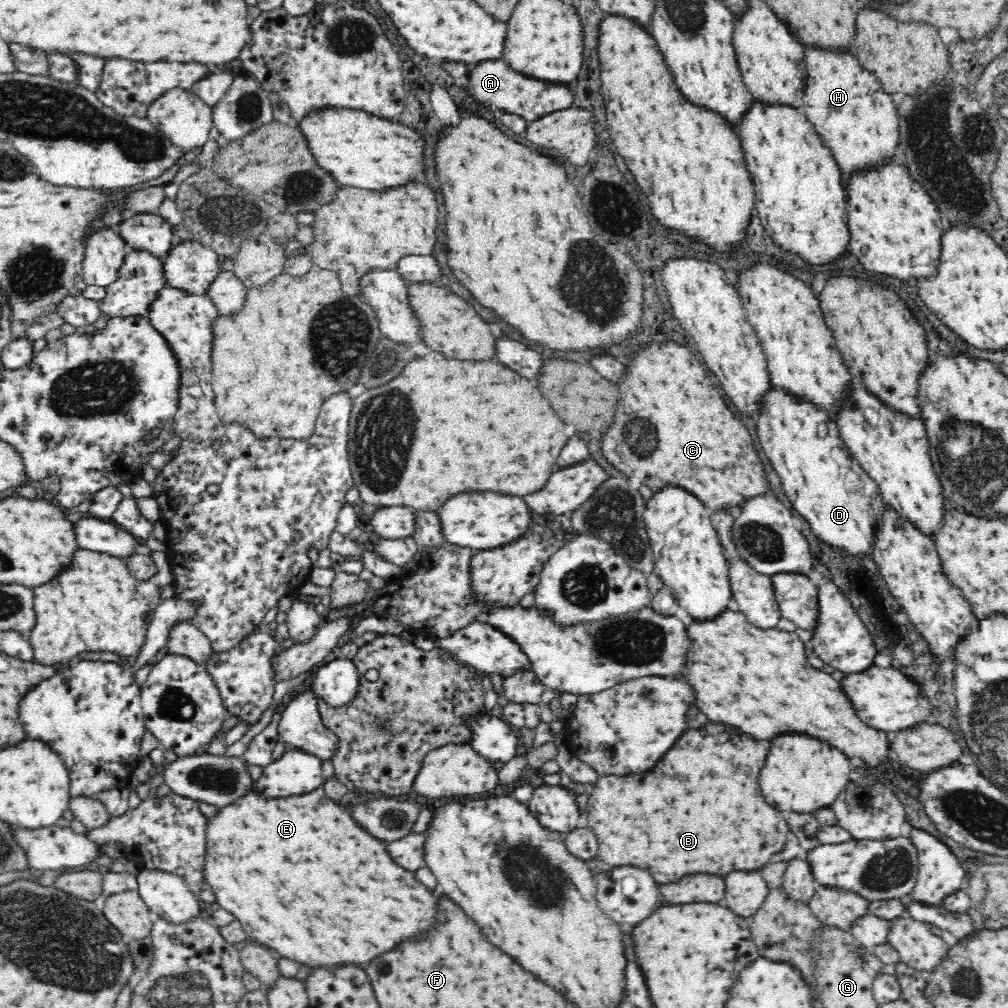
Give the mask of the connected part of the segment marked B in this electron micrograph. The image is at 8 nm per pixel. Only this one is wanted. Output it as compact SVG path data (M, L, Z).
M708 724L708 726L702 726L700 730L688 730L684 734L682 740L678 740L674 744L674 748L662 758L662 762L658 762L658 766L654 766L650 772L646 774L632 774L632 776L599 776L598 780L594 783L594 792L590 796L590 802L588 802L588 826L594 830L598 842L600 842L600 858L604 862L608 862L610 866L638 866L638 868L644 868L648 870L654 880L658 880L660 884L666 884L670 880L682 880L684 876L688 874L716 874L716 876L726 876L734 870L742 870L742 872L750 872L750 870L758 870L762 866L766 866L770 860L772 860L772 854L778 852L780 854L786 844L786 834L790 832L788 830L788 824L786 820L780 816L780 812L776 812L772 806L768 806L762 798L762 792L760 792L760 772L762 772L762 766L766 762L766 756L770 752L772 744L768 740L752 740L752 738L746 738L746 734L742 734L740 730L734 730L730 726L724 726L724 724Z

